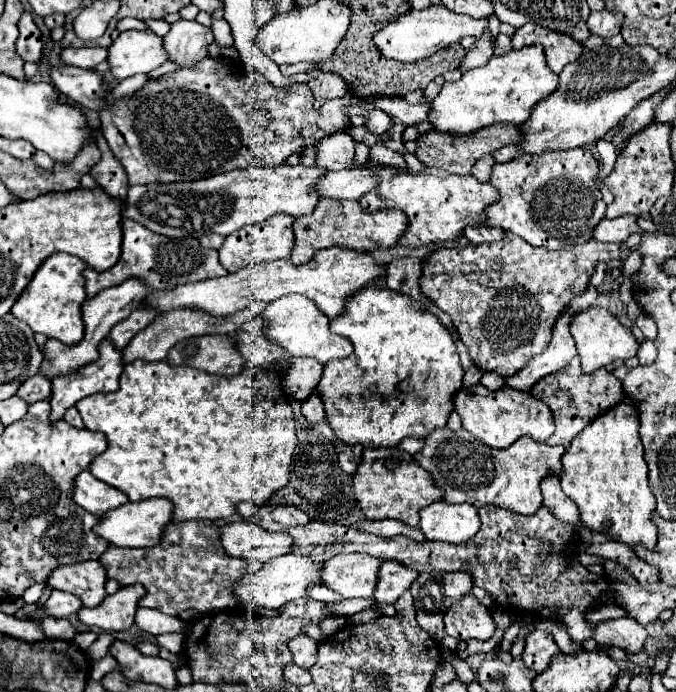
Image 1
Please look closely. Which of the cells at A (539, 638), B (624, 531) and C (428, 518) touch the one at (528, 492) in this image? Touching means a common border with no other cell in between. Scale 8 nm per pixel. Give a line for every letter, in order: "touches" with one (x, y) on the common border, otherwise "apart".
A: apart
B: touches (561, 462)
C: touches (459, 503)

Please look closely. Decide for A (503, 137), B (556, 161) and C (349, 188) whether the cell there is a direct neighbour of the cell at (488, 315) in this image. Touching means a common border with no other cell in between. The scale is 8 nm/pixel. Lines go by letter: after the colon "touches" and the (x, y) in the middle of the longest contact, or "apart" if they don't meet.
A: apart
B: touches (544, 246)
C: apart

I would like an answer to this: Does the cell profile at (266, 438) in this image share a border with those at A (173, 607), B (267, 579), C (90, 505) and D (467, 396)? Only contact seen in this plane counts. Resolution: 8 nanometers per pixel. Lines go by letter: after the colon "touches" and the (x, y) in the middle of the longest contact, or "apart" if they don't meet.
A: touches (190, 519)
B: apart
C: touches (108, 484)
D: apart

